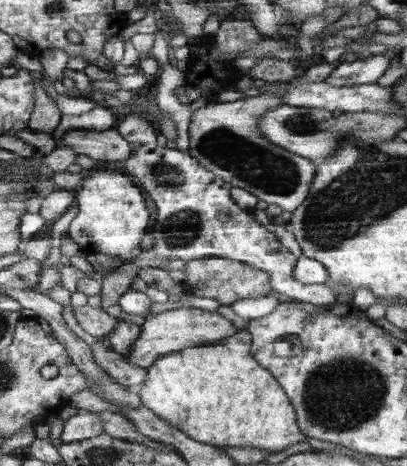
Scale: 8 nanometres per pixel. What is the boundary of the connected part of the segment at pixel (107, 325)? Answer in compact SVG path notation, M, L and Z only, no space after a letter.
M88 302L83 306L75 306L73 311L81 328L89 335L97 337L98 340L115 331L115 327L120 321L118 317L109 316L103 308L95 308L89 305Z

